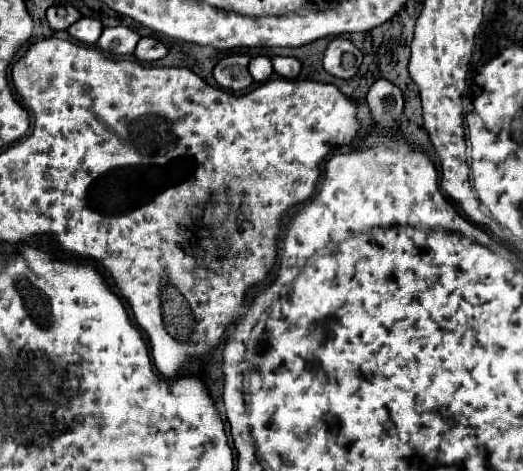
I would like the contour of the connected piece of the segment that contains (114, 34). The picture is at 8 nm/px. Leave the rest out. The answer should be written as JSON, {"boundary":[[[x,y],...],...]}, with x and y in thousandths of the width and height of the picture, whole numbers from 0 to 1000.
{"boundary":[[[205,57],[197,62],[185,100],[220,117],[247,117],[258,108],[258,96],[266,91],[266,74],[243,57]]]}

